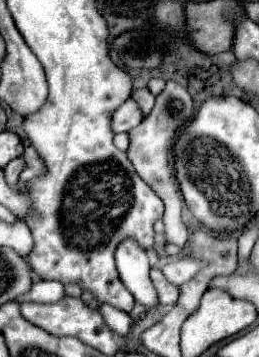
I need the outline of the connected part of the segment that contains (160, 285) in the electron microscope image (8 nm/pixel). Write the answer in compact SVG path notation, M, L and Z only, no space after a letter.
M152 269L150 271L150 279L154 281L154 287L158 289L158 295L160 295L160 303L162 305L172 305L172 303L176 303L178 301L178 297L180 297L180 287L176 287L174 283L170 283L164 275L162 275L162 271L160 269Z

